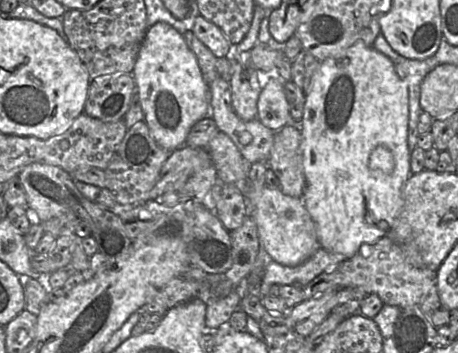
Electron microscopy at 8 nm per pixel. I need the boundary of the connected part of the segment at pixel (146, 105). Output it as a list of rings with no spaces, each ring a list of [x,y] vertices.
[[[165,22],[148,27],[132,76],[144,120],[156,143],[172,152],[185,145],[192,126],[210,112],[210,87],[204,81],[194,53],[184,36]]]

